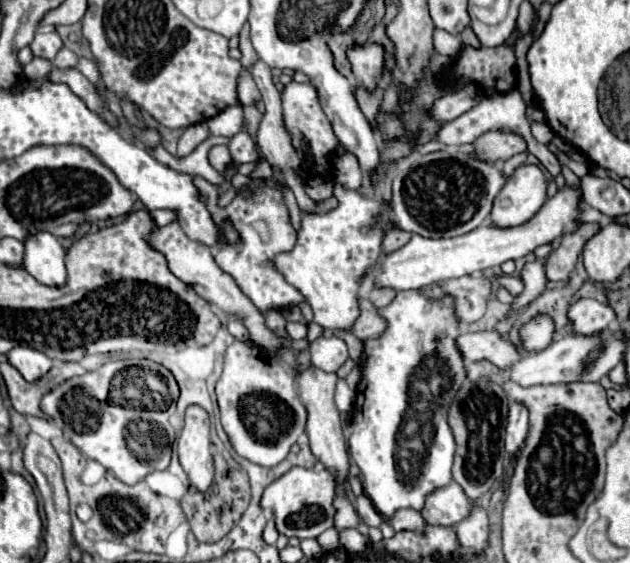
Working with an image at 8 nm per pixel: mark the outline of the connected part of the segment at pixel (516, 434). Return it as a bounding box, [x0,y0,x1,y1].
[505,401,527,455]

